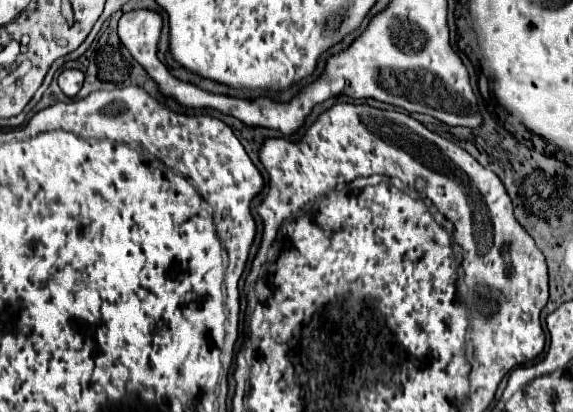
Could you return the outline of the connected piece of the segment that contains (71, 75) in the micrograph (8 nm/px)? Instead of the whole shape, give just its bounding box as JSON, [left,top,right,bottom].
[58,69,84,97]

